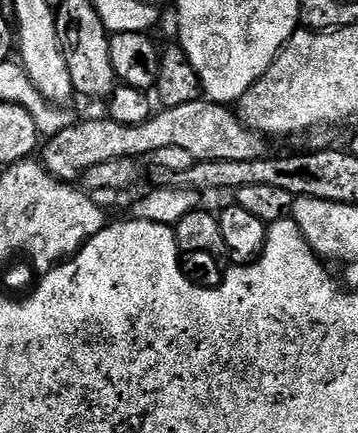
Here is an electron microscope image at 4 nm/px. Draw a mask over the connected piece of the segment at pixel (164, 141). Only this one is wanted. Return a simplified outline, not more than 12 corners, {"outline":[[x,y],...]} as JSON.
{"outline":[[200,99],[148,121],[76,120],[43,166],[75,183],[109,159],[181,147],[192,162],[268,156],[234,108]]}

